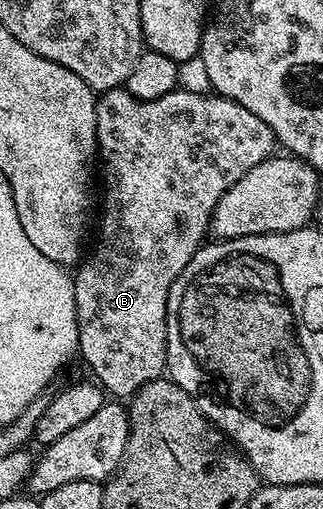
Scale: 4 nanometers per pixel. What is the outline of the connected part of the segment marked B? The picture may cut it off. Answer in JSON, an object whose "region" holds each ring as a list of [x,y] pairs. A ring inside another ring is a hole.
{"region":[[[125,86],[114,87],[111,91],[101,92],[96,99],[96,137],[98,138],[98,155],[100,156],[100,179],[106,182],[106,192],[102,195],[102,228],[98,231],[98,244],[94,247],[94,255],[87,254],[85,258],[77,264],[76,270],[73,272],[74,280],[74,304],[76,305],[76,317],[78,318],[78,349],[77,354],[82,355],[84,362],[90,366],[90,371],[95,380],[100,384],[103,392],[112,394],[114,397],[122,397],[118,395],[126,395],[125,397],[133,397],[140,388],[148,385],[148,381],[163,378],[166,371],[166,314],[168,313],[168,293],[172,289],[172,285],[176,281],[176,277],[180,277],[180,273],[184,273],[184,269],[188,265],[188,261],[192,261],[192,257],[198,252],[199,247],[203,246],[204,240],[207,238],[210,229],[210,218],[216,209],[216,205],[220,201],[220,197],[224,197],[224,193],[228,189],[232,189],[232,185],[236,185],[236,181],[240,181],[240,177],[244,177],[244,173],[248,173],[248,169],[256,169],[256,165],[260,165],[260,161],[271,158],[275,154],[276,140],[274,131],[268,125],[264,125],[264,121],[260,121],[260,117],[256,117],[256,113],[248,113],[248,109],[244,109],[244,105],[236,105],[236,101],[225,99],[222,95],[213,93],[203,93],[200,91],[184,91],[175,89],[172,93],[168,93],[164,97],[160,97],[156,101],[144,101],[132,97],[126,92]]]}

